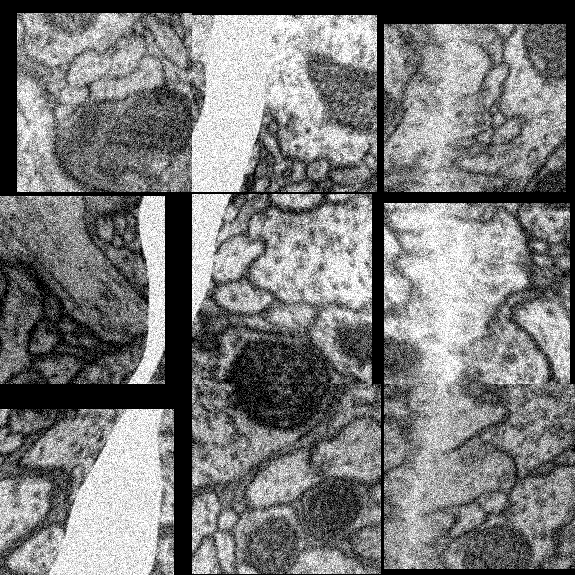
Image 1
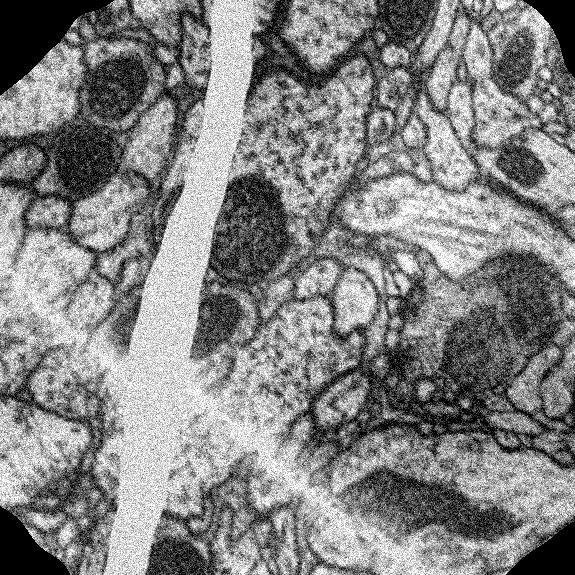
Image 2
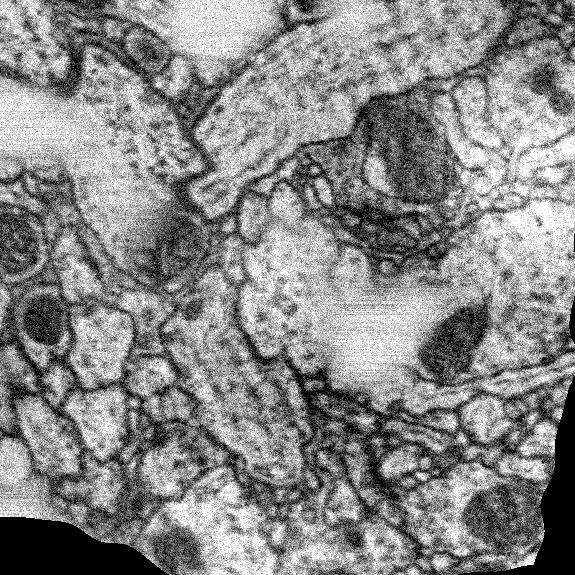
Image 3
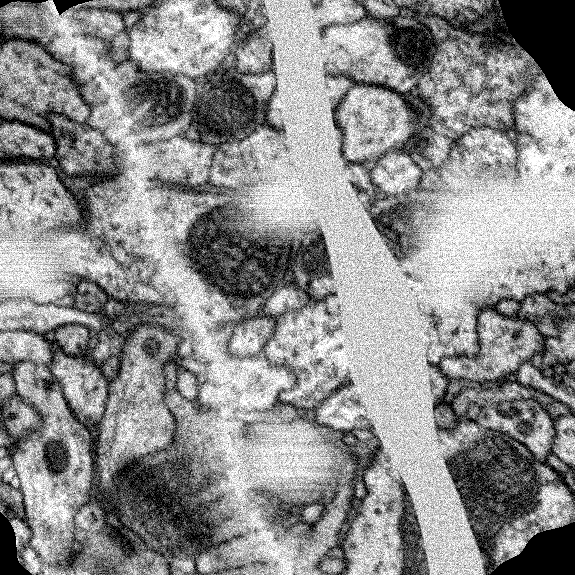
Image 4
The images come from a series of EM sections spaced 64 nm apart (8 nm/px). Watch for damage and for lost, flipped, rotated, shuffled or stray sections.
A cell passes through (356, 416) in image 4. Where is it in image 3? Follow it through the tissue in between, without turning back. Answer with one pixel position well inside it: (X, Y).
(353, 276)

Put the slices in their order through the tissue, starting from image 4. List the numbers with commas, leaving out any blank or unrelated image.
4, 2, 1, 3

